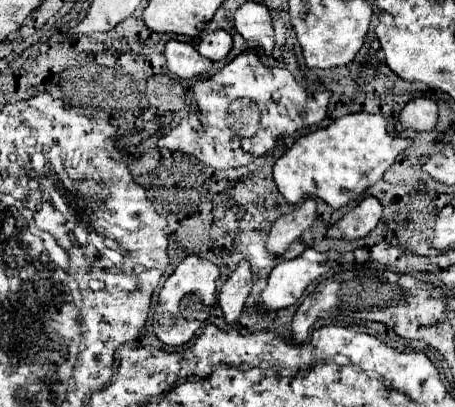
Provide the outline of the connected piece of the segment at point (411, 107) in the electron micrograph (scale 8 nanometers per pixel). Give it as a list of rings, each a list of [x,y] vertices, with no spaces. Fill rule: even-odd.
[[[417,96],[405,104],[405,108],[399,114],[399,120],[403,128],[429,132],[435,128],[437,122],[437,104],[427,96]]]

